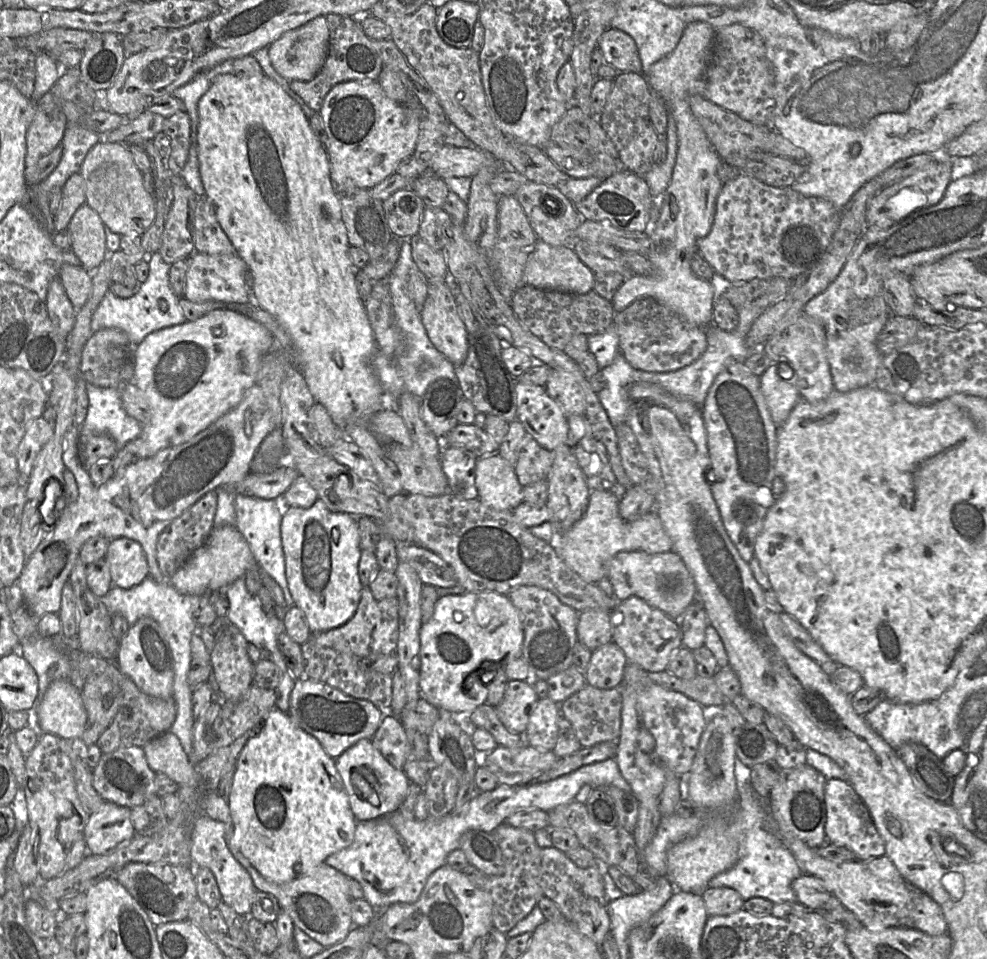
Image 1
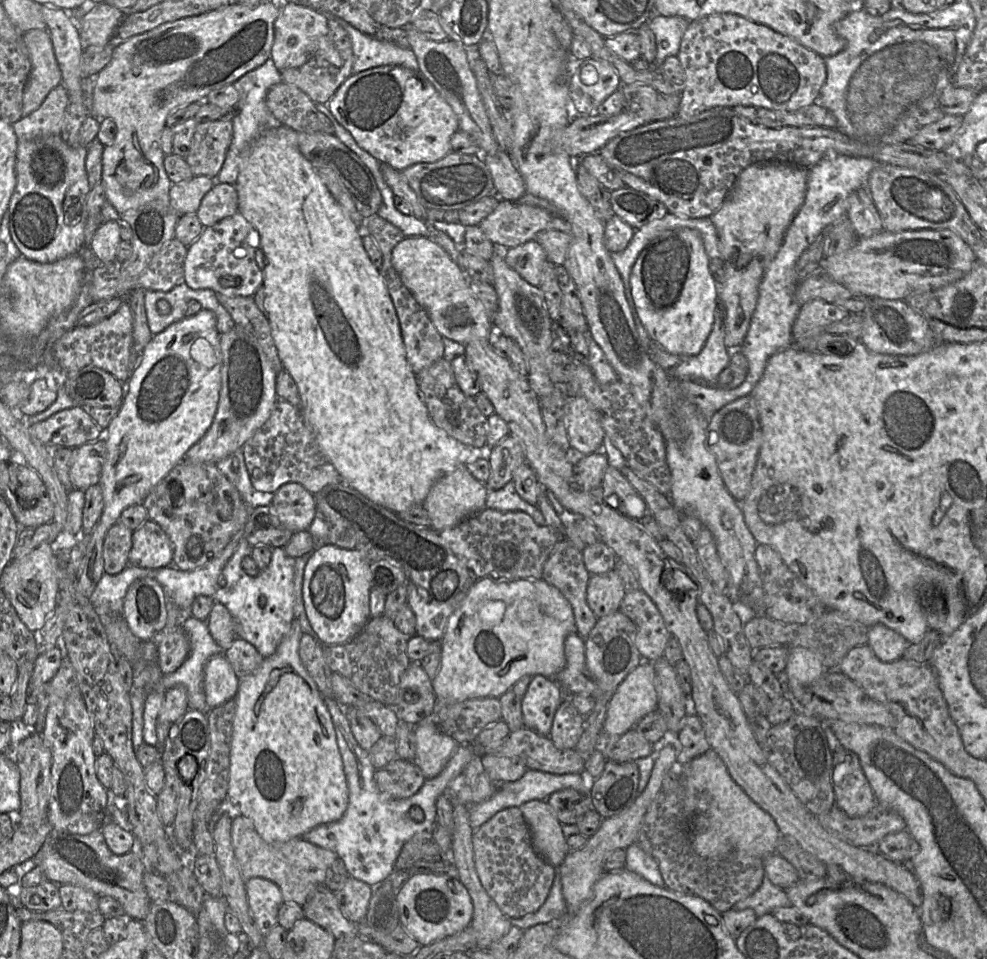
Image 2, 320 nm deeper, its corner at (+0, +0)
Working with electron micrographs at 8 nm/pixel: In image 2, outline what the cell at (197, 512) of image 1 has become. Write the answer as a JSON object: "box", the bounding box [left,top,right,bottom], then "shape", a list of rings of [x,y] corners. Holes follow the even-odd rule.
{"box":[142,462,251,571],"shape":[[[180,462],[147,494],[142,504],[148,519],[157,523],[171,541],[172,565],[183,571],[194,570],[218,557],[232,537],[243,531],[251,511],[213,462]]]}

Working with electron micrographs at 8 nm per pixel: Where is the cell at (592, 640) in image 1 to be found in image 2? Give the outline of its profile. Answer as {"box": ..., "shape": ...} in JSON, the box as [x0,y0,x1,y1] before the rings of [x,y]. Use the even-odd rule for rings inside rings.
{"box":[587,568,626,618],"shape":[[[616,568],[591,575],[587,587],[587,603],[597,618],[618,611],[625,595],[626,590]]]}

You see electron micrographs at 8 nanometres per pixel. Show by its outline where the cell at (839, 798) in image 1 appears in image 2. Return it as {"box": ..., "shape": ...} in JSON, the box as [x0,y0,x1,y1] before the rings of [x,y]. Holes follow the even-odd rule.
{"box":[832,748,877,817],"shape":[[[841,748],[833,754],[833,769],[844,762],[850,764],[847,774],[832,779],[835,805],[849,817],[865,816],[877,803],[874,792],[862,770],[858,756]]]}

